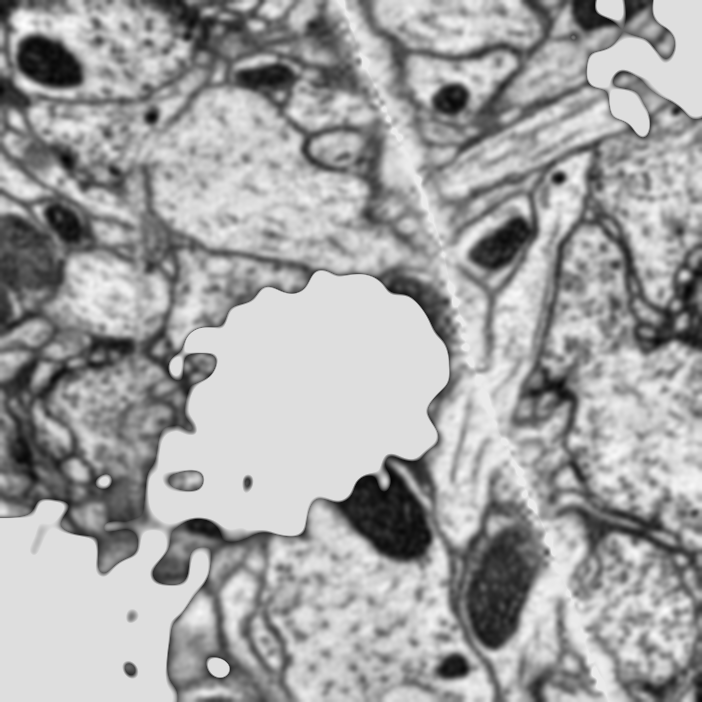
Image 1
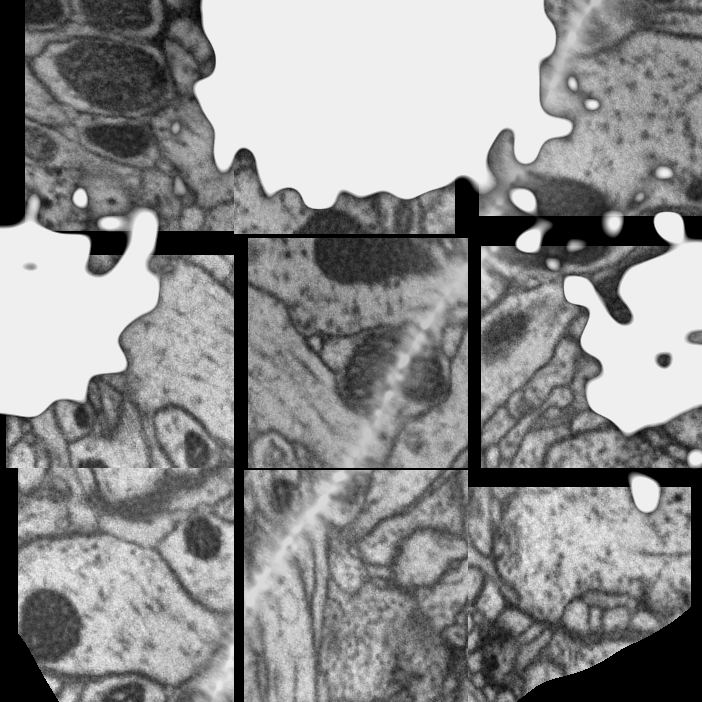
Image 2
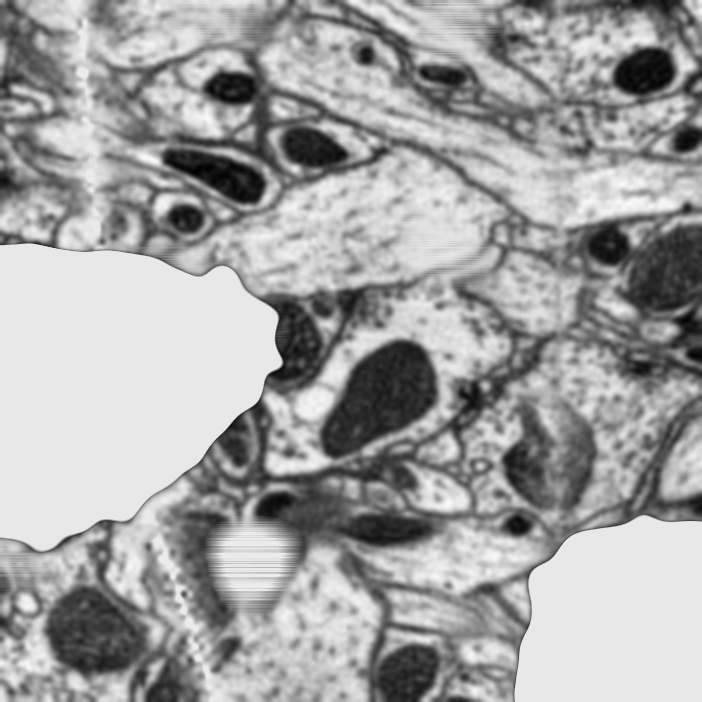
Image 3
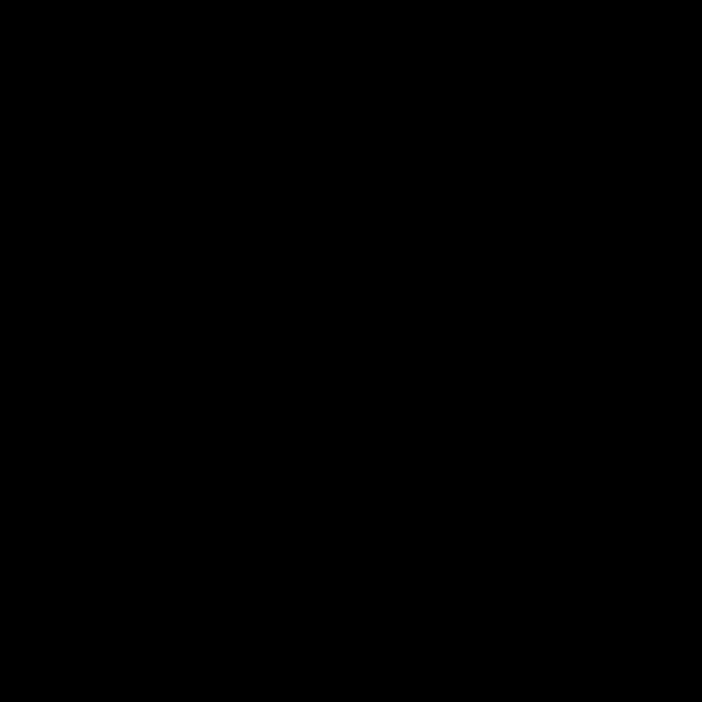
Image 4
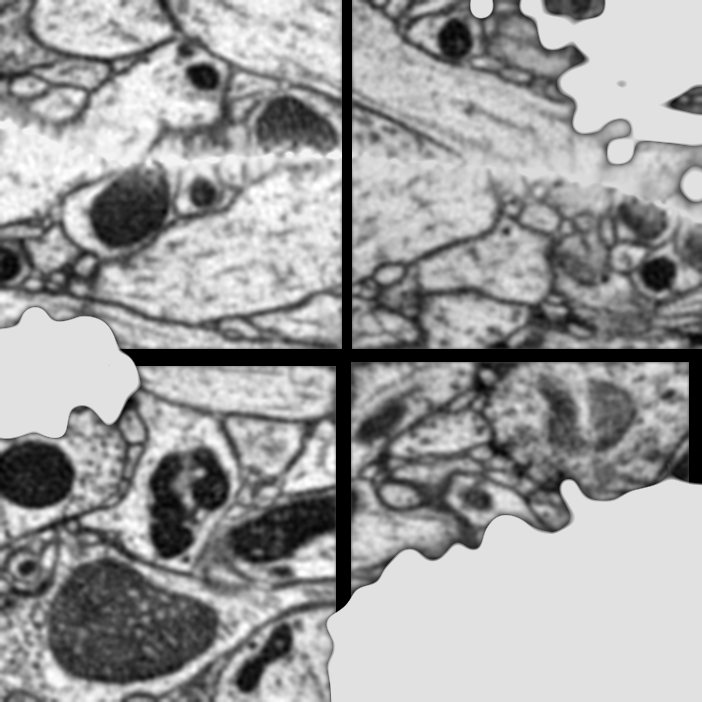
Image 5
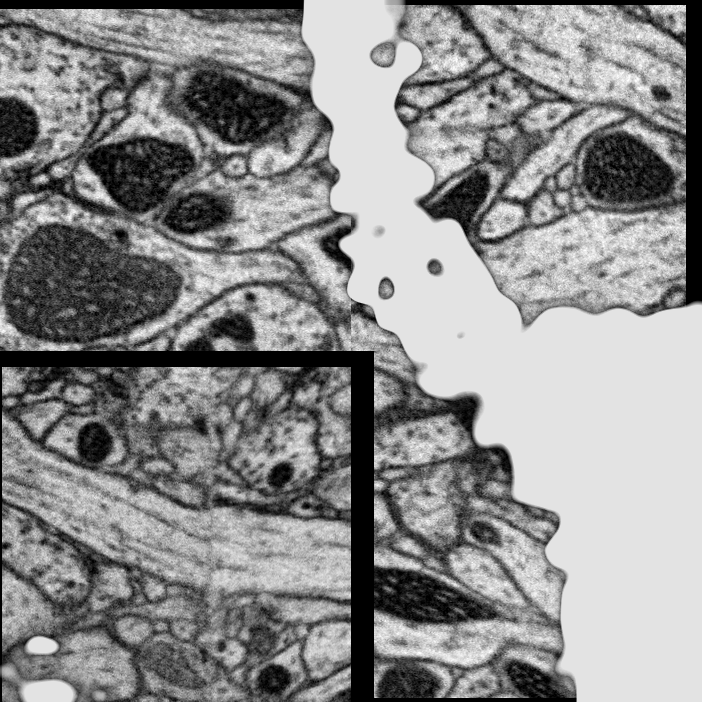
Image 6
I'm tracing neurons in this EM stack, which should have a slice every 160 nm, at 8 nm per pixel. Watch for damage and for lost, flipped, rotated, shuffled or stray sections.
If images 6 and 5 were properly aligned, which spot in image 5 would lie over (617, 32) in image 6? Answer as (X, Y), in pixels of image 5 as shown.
(278, 0)

